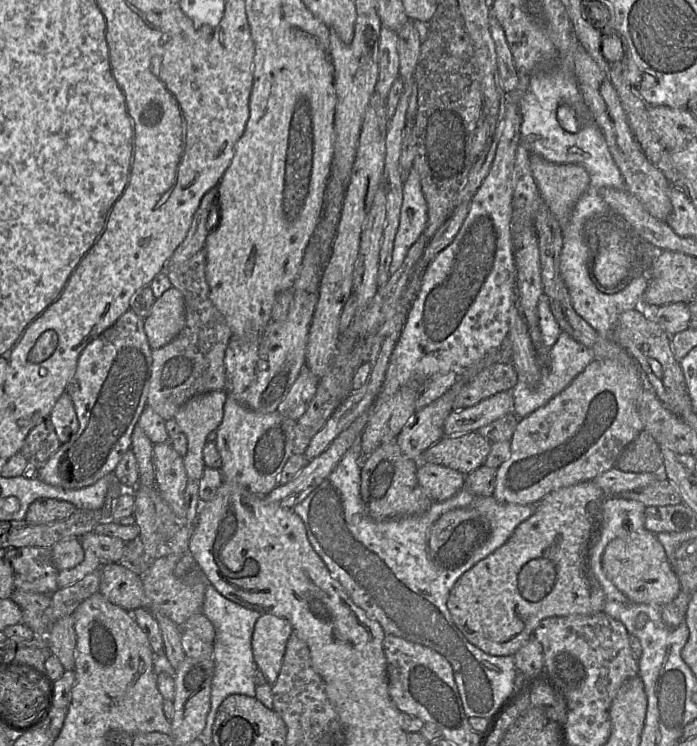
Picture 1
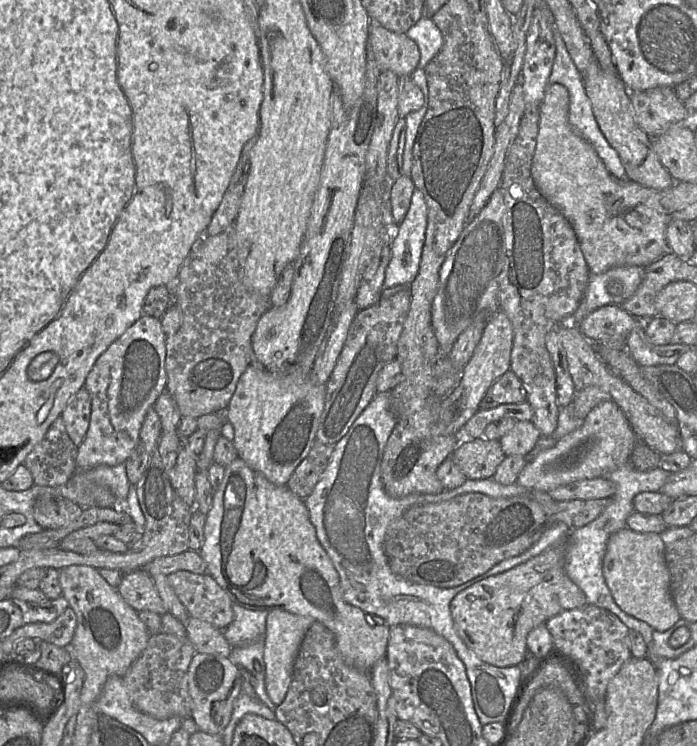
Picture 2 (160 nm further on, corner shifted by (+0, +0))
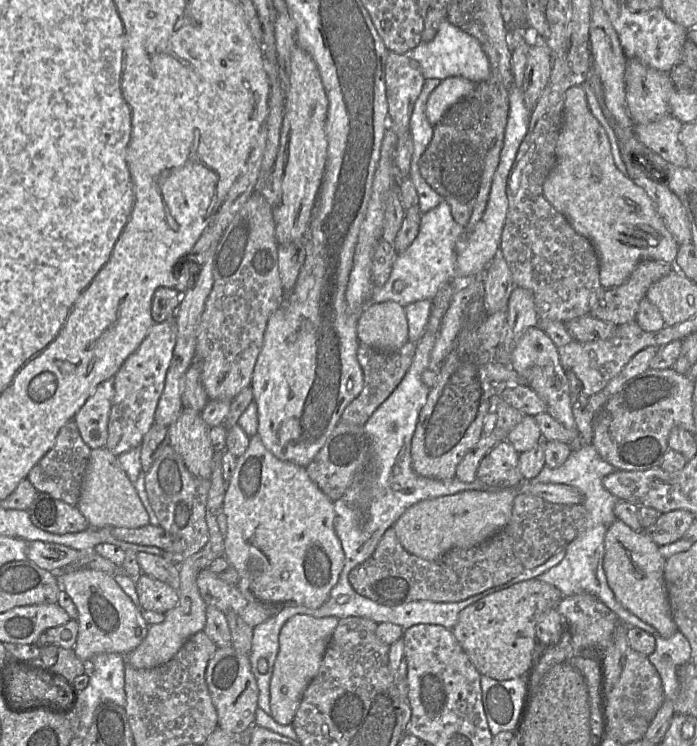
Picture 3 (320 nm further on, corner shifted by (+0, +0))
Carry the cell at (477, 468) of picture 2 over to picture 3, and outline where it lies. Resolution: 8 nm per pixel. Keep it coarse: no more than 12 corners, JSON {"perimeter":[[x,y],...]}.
{"perimeter":[[507,440],[481,460],[476,477],[494,489],[524,481],[519,453]]}

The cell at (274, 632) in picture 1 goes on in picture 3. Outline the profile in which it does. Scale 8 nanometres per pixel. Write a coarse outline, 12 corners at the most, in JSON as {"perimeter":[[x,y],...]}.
{"perimeter":[[339,618],[281,628],[271,716],[291,725]]}

